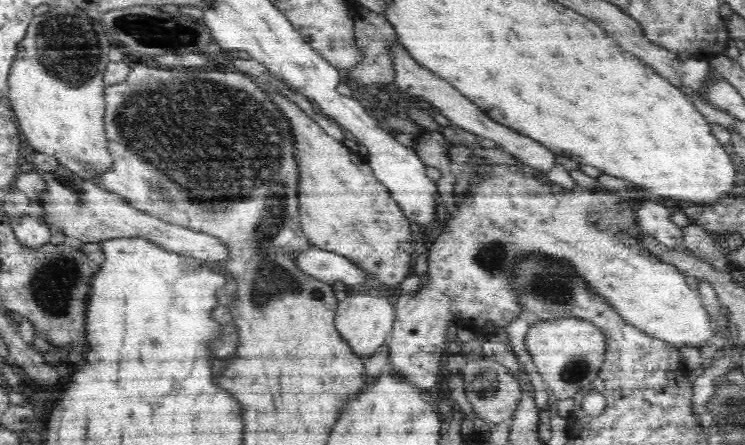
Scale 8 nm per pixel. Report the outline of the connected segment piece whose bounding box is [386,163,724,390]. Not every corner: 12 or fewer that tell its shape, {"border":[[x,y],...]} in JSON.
{"border":[[492,166],[402,296],[388,356],[420,390],[446,328],[522,314],[520,256],[570,263],[629,325],[724,345],[612,192]]}

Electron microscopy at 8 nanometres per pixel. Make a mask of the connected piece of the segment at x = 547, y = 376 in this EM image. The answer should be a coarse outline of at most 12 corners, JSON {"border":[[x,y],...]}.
{"border":[[574,315],[539,319],[525,336],[558,400],[605,362],[599,327]]}

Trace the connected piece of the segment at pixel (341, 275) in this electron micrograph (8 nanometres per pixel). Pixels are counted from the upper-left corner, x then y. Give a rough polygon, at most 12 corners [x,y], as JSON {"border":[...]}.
{"border":[[311,245],[296,258],[326,283],[364,282],[362,265]]}

